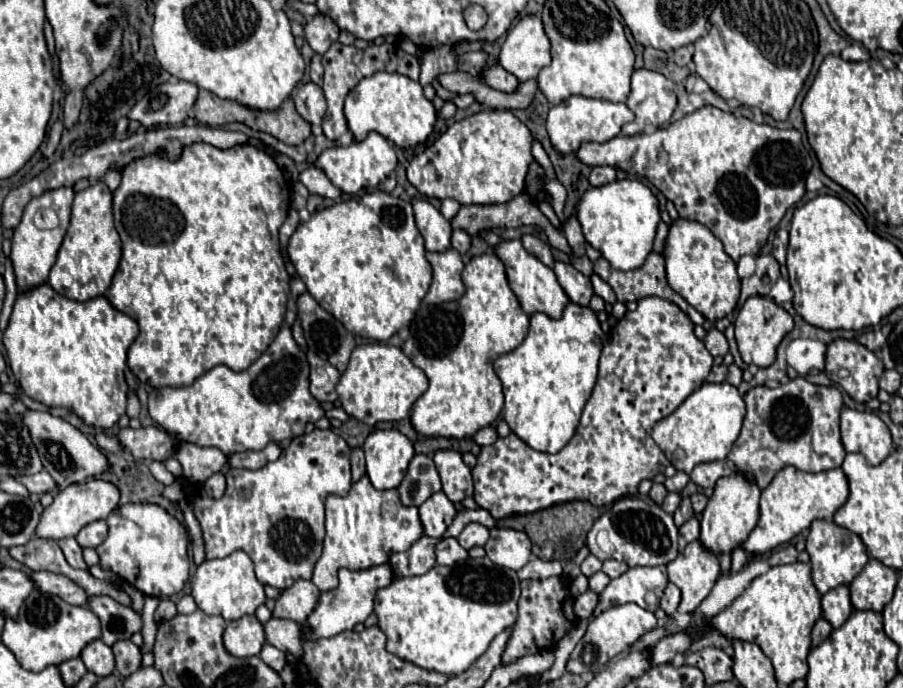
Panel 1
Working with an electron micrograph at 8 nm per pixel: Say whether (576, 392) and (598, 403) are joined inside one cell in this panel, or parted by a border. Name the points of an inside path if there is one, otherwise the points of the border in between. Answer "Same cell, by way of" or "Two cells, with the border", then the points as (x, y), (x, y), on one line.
Two cells, with the border (564, 447), (575, 435), (575, 430), (579, 425), (585, 404), (587, 404), (593, 393), (604, 345)

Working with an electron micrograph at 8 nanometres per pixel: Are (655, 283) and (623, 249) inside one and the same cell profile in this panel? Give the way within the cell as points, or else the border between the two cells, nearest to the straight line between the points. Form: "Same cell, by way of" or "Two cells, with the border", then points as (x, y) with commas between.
Two cells, with the border (601, 257), (605, 258), (613, 268), (629, 271), (641, 268), (649, 254), (653, 251)

